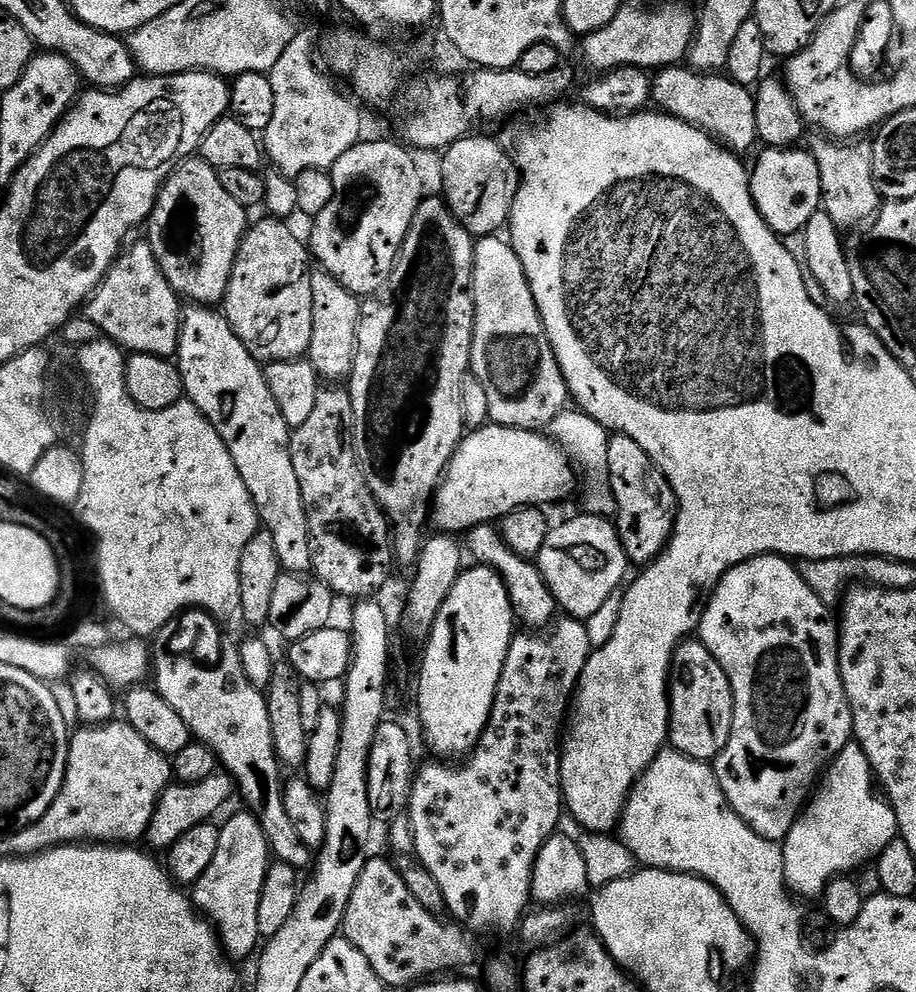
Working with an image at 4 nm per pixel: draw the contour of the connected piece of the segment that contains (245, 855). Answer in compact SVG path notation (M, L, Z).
M236 812L225 824L219 825L219 830L214 859L210 866L206 866L206 874L191 885L190 895L195 907L212 921L225 953L233 961L244 960L262 944L258 930L258 906L262 901L263 886L266 885L270 849L255 812Z

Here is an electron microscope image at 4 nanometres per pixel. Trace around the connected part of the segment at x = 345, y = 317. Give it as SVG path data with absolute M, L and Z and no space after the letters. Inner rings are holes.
M316 270L310 278L310 295L314 298L314 330L310 330L310 346L306 359L324 382L344 382L351 377L356 357L356 327L360 321L361 297L355 296L338 278Z

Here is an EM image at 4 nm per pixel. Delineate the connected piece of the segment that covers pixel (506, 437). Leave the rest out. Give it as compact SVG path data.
M489 422L482 428L469 431L456 447L456 452L448 463L448 471L444 473L432 501L430 520L433 525L437 524L441 533L466 534L479 524L498 522L506 514L510 514L510 510L549 506L548 504L566 499L576 484L575 475L577 473L572 461L565 456L560 445L547 435L536 430L507 428Z

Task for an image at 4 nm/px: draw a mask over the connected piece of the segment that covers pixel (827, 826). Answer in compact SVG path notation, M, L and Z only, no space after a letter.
M850 742L828 765L804 805L800 819L794 822L782 842L784 877L789 892L797 897L823 897L831 880L871 865L890 841L897 839L896 815L892 805L883 795L876 796L876 792L878 788L874 783L870 758L866 758L860 744Z

